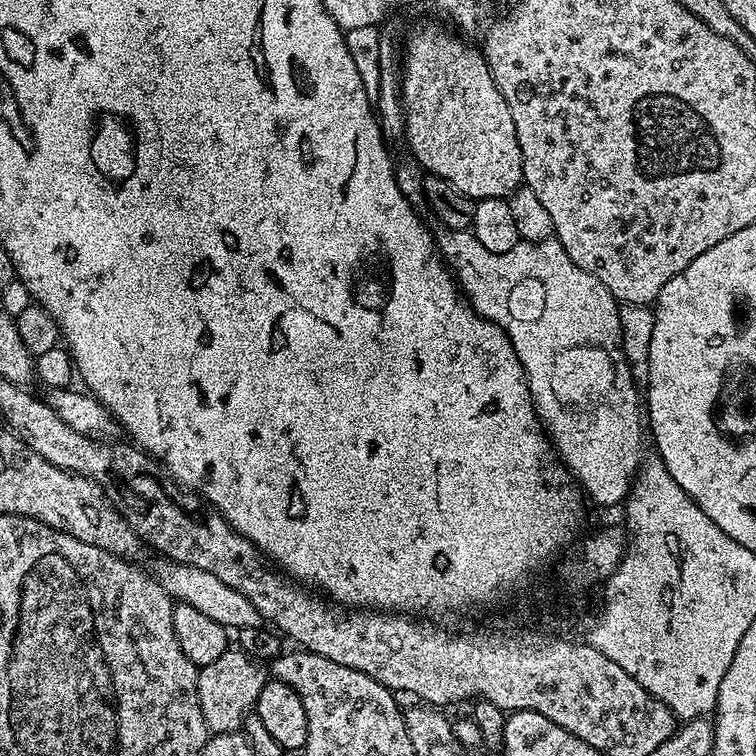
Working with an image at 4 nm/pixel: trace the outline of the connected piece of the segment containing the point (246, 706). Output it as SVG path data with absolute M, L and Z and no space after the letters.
M229 650L222 654L222 658L214 658L214 662L197 671L198 702L209 733L240 732L243 729L244 720L255 709L258 694L262 694L262 686L266 682L265 669L263 672L256 664L259 663L247 651Z

